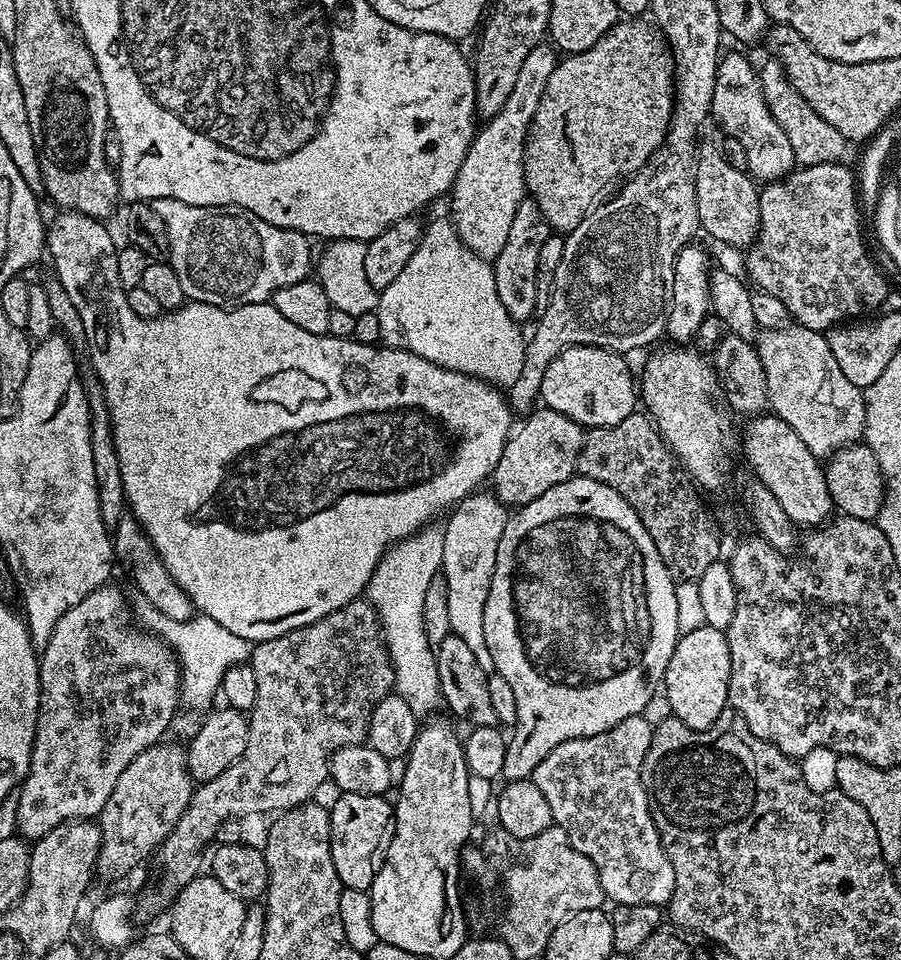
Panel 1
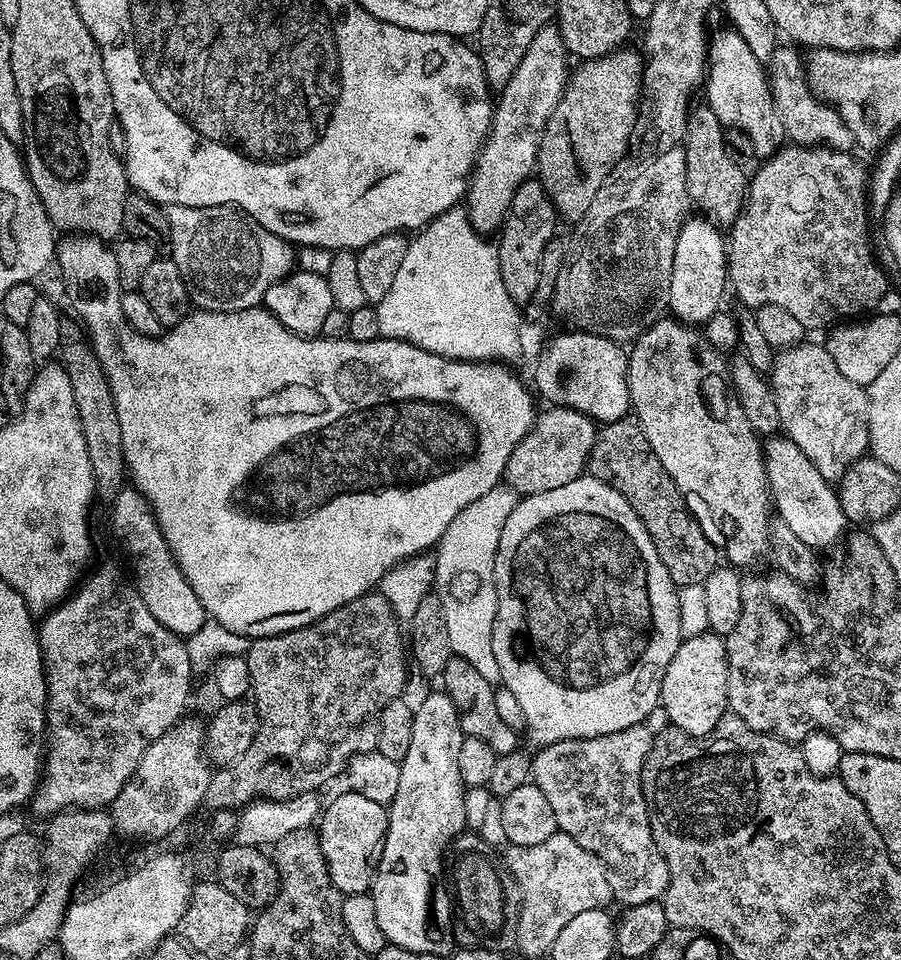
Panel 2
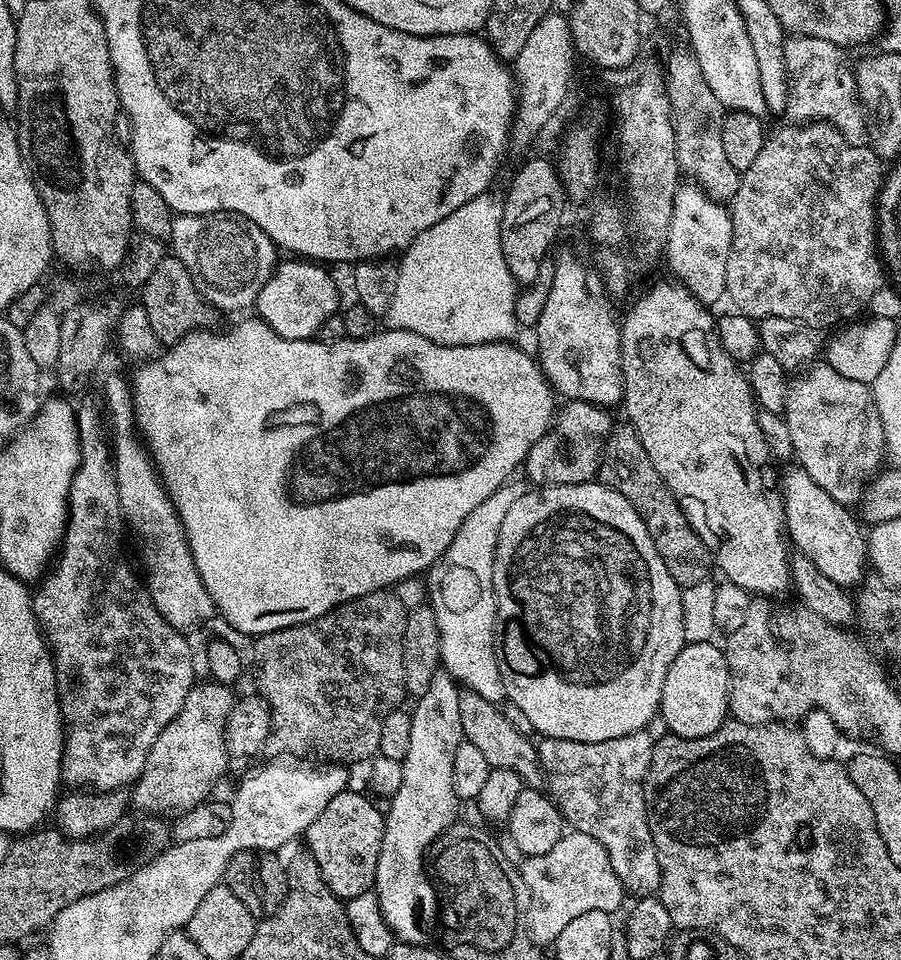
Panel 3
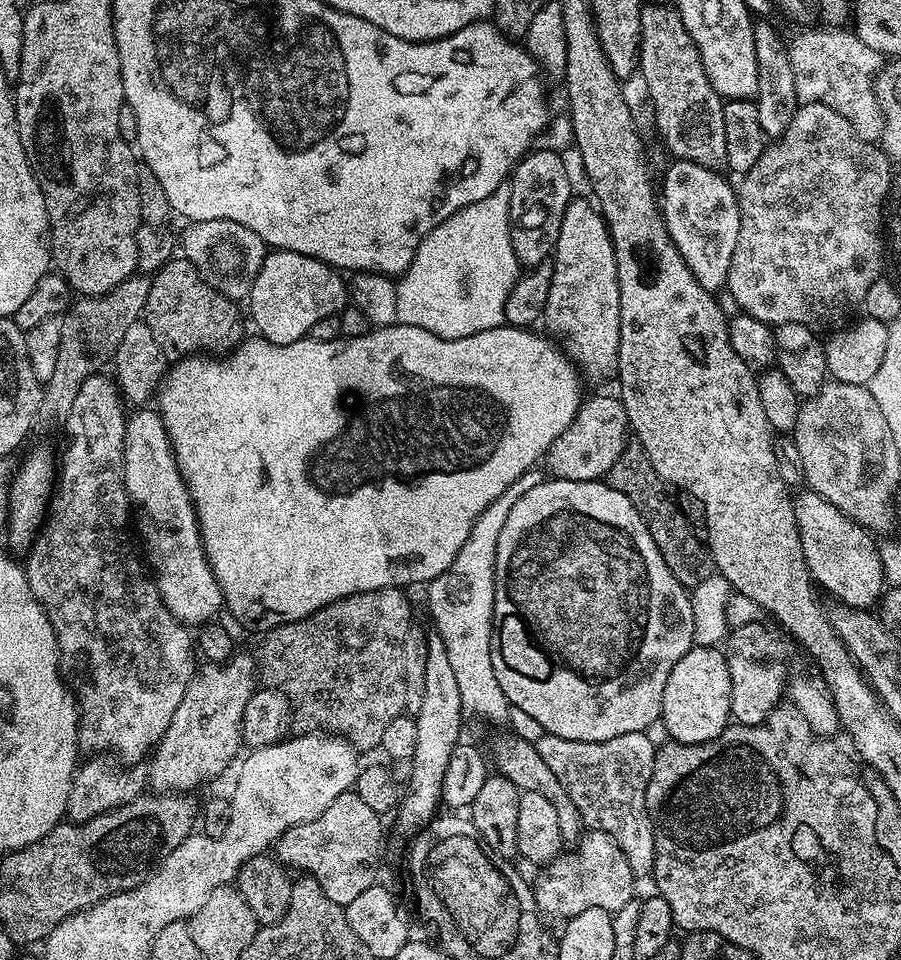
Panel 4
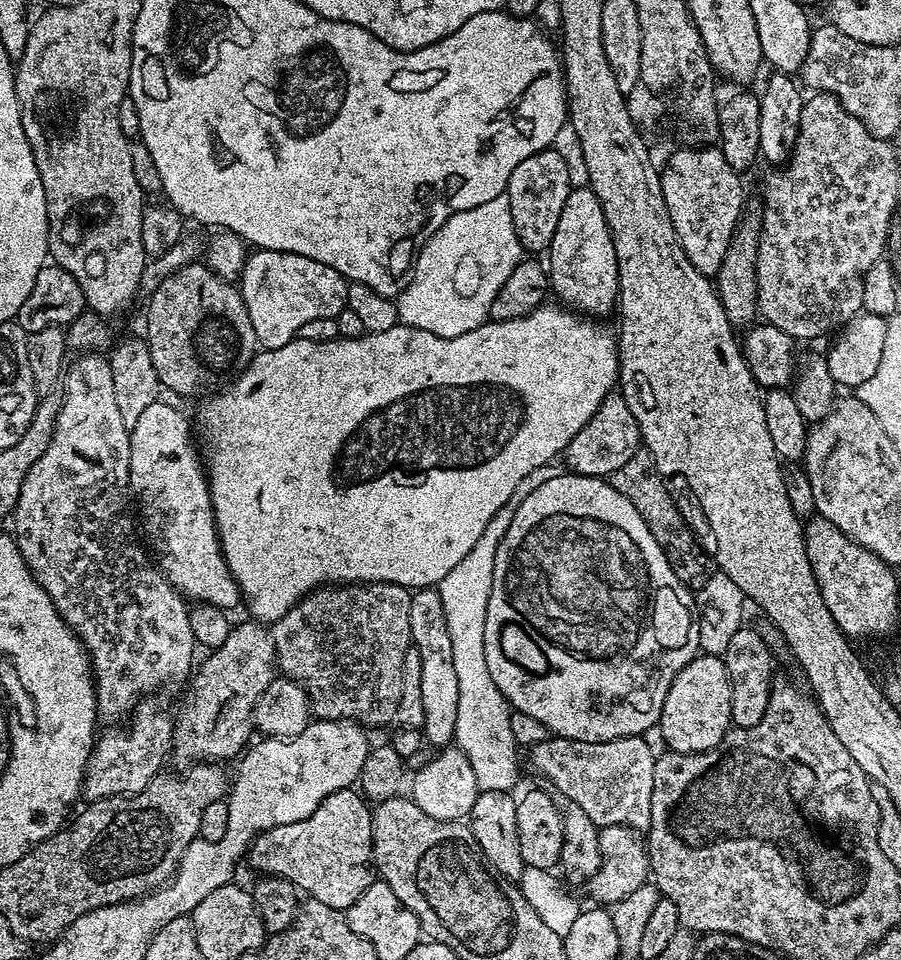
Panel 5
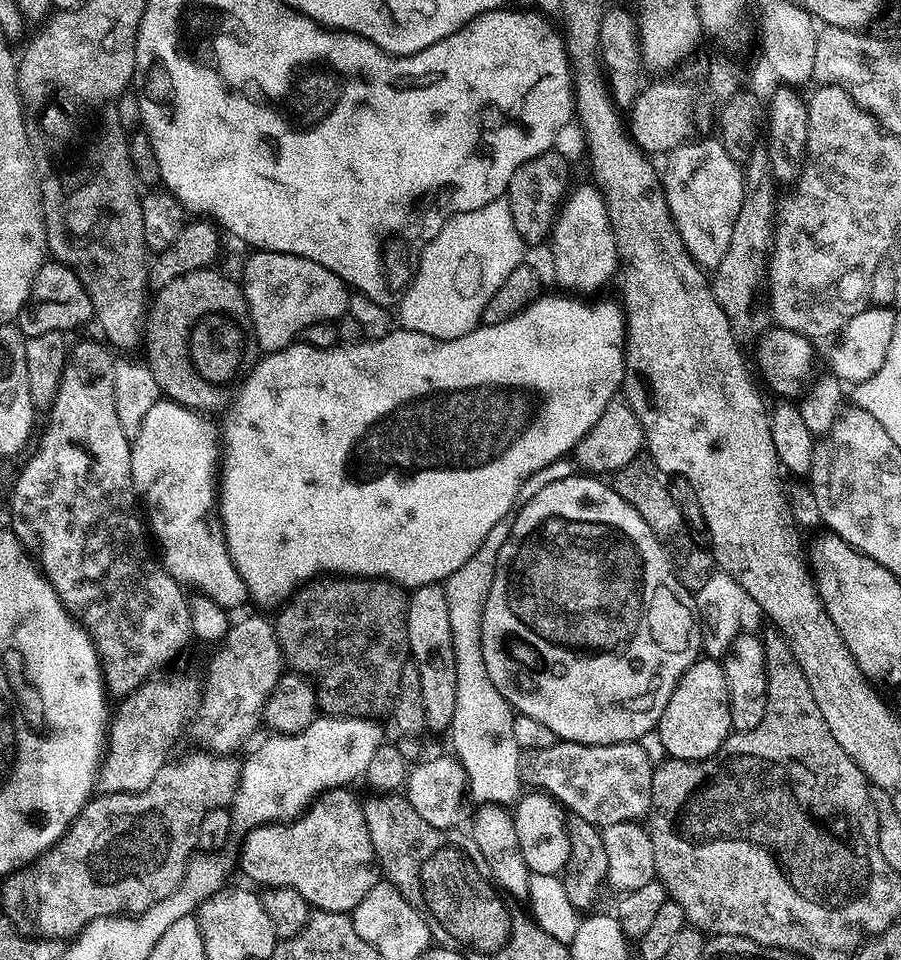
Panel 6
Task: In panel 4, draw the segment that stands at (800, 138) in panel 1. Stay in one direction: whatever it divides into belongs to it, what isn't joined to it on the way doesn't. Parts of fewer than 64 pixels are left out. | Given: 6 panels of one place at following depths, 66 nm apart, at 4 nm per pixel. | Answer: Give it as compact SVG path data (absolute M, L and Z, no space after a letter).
M808 26L793 38L792 44L787 45L790 66L794 66L794 90L796 99L800 102L819 102L838 110L850 126L854 126L854 134L862 138L862 142L871 144L879 141L884 129L884 111L880 108L880 103L876 97L876 73L884 67L885 57L880 55L878 50L872 50L866 46L865 42L859 40L855 31L848 30L840 26Z

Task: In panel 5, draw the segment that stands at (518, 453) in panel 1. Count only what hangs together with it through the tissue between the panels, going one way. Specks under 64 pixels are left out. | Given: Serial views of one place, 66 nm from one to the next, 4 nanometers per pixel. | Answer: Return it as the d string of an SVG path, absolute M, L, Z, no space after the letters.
M610 394L600 403L598 410L578 430L578 434L568 443L566 457L573 473L577 476L611 477L618 466L623 466L628 459L641 447L640 427L630 414L630 406L626 406L624 397L619 394Z

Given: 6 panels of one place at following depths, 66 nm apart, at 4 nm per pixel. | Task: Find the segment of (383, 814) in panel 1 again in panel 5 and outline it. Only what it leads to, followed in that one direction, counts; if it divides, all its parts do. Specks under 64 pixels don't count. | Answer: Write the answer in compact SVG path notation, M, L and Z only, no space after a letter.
M355 787L343 788L330 794L302 822L290 822L286 826L272 828L257 836L248 847L246 864L256 871L256 874L277 876L290 882L305 897L322 902L331 908L346 910L353 904L362 890L370 886L374 879L374 868L370 863L372 858L372 816L370 804Z

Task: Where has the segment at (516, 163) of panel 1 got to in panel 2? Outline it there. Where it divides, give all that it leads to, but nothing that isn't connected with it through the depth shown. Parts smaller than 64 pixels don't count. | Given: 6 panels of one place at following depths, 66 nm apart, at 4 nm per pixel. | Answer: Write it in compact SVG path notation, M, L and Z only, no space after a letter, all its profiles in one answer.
M549 22L538 30L510 82L500 90L493 109L491 130L476 160L466 193L466 211L477 232L492 234L503 225L518 186L533 175L540 137L550 114L561 100L570 75L568 63L570 57L560 29Z

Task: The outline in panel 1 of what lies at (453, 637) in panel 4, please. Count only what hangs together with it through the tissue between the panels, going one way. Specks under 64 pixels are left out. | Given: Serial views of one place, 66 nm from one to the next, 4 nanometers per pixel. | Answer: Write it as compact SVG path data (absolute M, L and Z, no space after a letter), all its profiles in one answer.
M473 494L461 500L455 511L447 517L442 575L446 578L446 607L450 609L451 635L462 638L462 642L474 650L478 666L482 666L484 672L491 673L490 646L486 646L486 634L482 634L482 618L486 610L486 598L490 594L490 582L494 578L498 542L502 542L502 530L506 530L510 512L496 495L480 495Z

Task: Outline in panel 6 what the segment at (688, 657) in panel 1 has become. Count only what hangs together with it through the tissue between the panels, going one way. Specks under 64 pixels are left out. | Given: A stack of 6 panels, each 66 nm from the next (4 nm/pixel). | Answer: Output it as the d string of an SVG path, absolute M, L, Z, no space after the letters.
M701 658L695 660L682 676L666 710L660 716L658 733L660 744L668 751L667 755L674 760L707 760L722 747L732 732L731 704L728 702L728 687L723 663L716 658Z

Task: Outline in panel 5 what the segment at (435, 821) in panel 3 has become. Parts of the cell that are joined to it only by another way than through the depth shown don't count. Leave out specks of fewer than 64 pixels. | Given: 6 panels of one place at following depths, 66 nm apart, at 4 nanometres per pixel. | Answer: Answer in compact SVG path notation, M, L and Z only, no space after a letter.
M435 587L418 588L412 592L410 602L410 634L414 651L422 662L422 710L425 741L436 746L453 743L458 720L458 677L454 670L454 650L450 646L450 634L446 630L446 614L442 614L442 598Z

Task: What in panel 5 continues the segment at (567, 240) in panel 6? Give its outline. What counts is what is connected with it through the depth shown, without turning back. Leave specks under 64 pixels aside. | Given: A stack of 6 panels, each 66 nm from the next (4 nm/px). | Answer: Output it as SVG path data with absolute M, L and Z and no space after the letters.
M587 186L573 187L566 198L566 206L562 210L562 218L558 218L558 230L554 230L554 238L546 249L546 271L548 283L554 296L561 305L567 306L577 314L588 318L604 318L608 311L615 309L620 295L618 282L618 258L614 250L612 232L608 228L606 218L602 214L602 202Z

